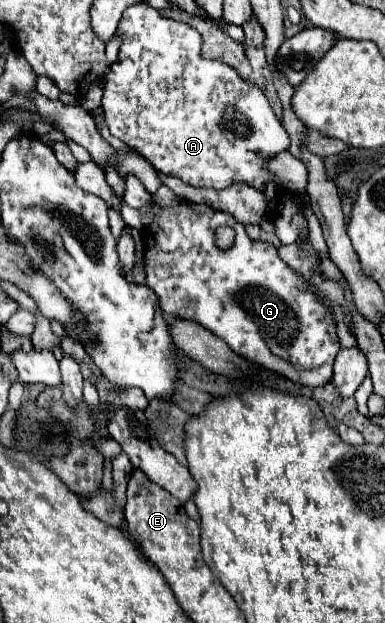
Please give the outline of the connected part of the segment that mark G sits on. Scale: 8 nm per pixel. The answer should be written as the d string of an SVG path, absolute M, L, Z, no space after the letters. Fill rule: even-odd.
M182 202L174 208L162 208L158 226L154 226L148 234L148 246L144 254L146 286L158 296L164 314L202 324L206 330L222 338L236 354L296 384L316 388L326 386L332 380L332 364L340 350L334 314L310 290L308 282L286 262L282 262L276 246L250 240L244 232L244 226L230 214L192 202ZM222 224L236 230L236 242L230 250L220 250L214 242L214 232Z

